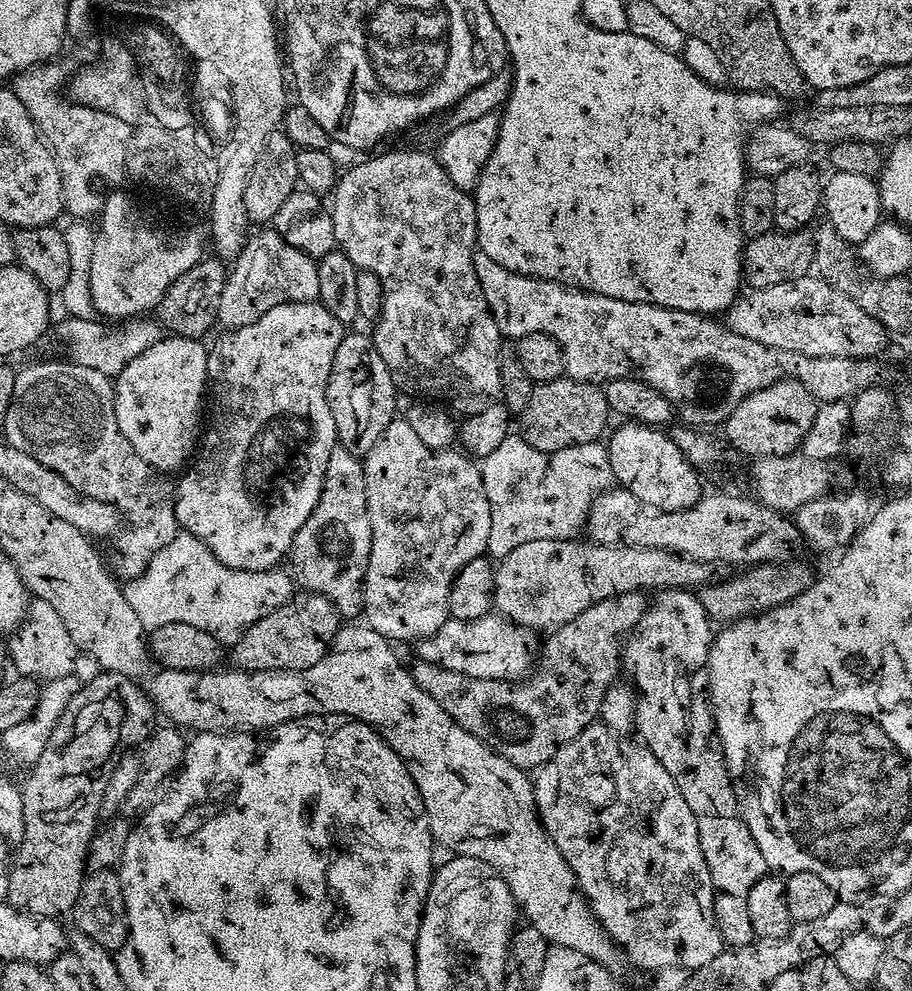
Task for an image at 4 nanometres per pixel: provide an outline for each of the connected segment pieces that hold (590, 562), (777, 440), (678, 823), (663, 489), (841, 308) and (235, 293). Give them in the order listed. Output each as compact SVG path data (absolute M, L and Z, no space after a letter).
M571 538L564 540L532 541L515 546L498 560L494 568L492 603L495 611L514 624L529 630L544 628L551 630L571 625L574 618L592 606L594 602L618 596L622 593L649 591L648 588L663 590L666 588L700 588L709 583L714 572L713 565L700 560L682 557L677 552L664 551L661 548L626 547L616 544L598 544Z
M779 380L754 394L750 394L742 402L738 402L738 406L734 406L730 418L726 418L723 422L722 431L724 433L722 433L722 436L731 447L733 444L738 451L745 452L748 458L790 456L803 445L806 434L814 422L814 414L817 407L818 401L816 397L810 394L810 390L806 390L806 386L802 386L802 382L797 380Z
M597 722L586 726L586 730L578 734L578 738L563 744L535 773L532 789L536 799L536 812L540 816L546 834L550 834L554 846L562 850L562 858L566 858L570 870L574 870L578 886L588 899L592 913L600 919L600 925L606 930L606 934L610 934L612 941L620 947L627 961L629 958L638 967L652 968L651 970L670 967L695 970L706 966L706 962L718 958L718 954L726 948L714 914L716 892L712 889L710 870L702 854L702 842L698 842L698 822L694 822L694 810L686 806L686 798L682 798L682 790L678 790L674 778L666 774L666 766L662 766L662 762L658 762L658 758L654 758L654 754L649 748L644 747L643 743L628 739L632 738L625 738L613 732L604 723Z
M656 426L629 428L632 428L629 432L624 428L618 429L606 440L610 470L615 483L634 494L634 498L650 506L658 506L658 510L673 512L689 508L691 504L696 503L702 495L701 477L682 454L682 450L678 450L671 435Z
M815 274L766 286L765 289L745 291L728 307L726 326L734 334L762 342L762 346L794 350L794 354L807 356L870 360L883 357L883 352L890 348L888 332L878 318L870 318L870 314L866 314L866 310L862 310L862 306L852 298L842 294L842 290L830 286Z
M276 231L257 232L260 232L257 236L252 234L245 239L243 248L227 269L216 311L221 329L250 326L250 322L262 318L262 314L274 306L310 302L316 300L319 294L317 261L287 244Z

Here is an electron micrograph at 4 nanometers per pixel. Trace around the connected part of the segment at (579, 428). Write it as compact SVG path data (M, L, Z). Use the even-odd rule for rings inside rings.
M565 377L537 383L533 387L530 402L526 402L526 410L518 416L518 432L530 446L545 450L558 449L564 445L597 441L608 419L608 403L601 385ZM582 408L583 416L577 416Z

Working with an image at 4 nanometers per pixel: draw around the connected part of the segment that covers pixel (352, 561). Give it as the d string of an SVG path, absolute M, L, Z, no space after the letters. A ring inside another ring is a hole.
M336 447L326 462L326 474L318 504L292 542L291 575L303 591L322 594L341 617L359 617L364 607L364 575L370 562L370 514L366 506L366 482L361 457Z

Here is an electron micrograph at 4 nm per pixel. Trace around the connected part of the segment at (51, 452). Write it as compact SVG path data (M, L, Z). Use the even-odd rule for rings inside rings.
M65 363L32 364L29 368L21 367L17 371L14 394L10 398L6 418L2 421L3 439L10 447L30 454L30 458L38 458L42 466L66 478L74 490L115 506L126 521L126 530L121 531L114 540L117 552L115 571L121 577L124 575L124 578L140 576L146 570L150 558L171 542L178 531L173 485L167 484L164 481L167 479L151 468L134 450L134 446L126 442L126 434L118 430L118 418L114 414L114 384L110 377L88 366Z

